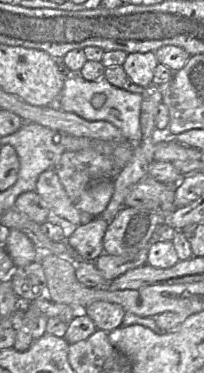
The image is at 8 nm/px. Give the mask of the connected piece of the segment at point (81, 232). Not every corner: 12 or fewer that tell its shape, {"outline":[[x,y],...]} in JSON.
{"outline":[[93,218],[69,228],[66,240],[82,260],[104,253],[109,221]]}

